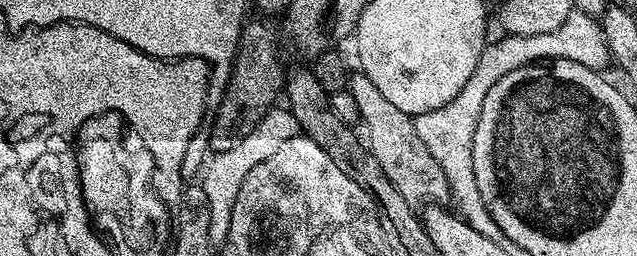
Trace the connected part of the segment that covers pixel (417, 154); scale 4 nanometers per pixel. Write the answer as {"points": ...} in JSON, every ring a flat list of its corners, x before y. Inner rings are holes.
{"points":[[361,70,350,73,349,90,357,101,362,127,367,127,365,143,371,149,373,158,381,162,381,170,385,170,389,182,393,182,393,186,397,186,397,190,401,190,403,197,413,206,450,201,451,187,445,178,445,170,441,170,437,158,433,158,425,142,421,142,414,119,405,114,405,110,397,110,393,102,388,102]]}

